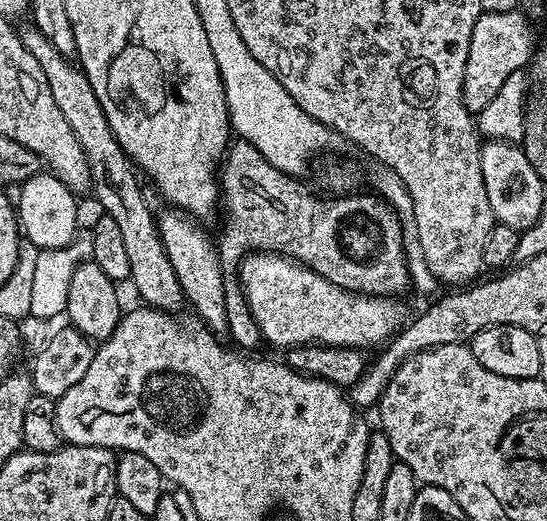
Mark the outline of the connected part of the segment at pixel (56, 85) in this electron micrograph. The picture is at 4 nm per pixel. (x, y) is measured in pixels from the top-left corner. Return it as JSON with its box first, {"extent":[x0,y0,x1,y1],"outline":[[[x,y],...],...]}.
{"extent":[20,27,184,313],"outline":[[[36,27],[21,29],[20,35],[32,58],[40,62],[40,70],[44,70],[44,78],[48,78],[56,106],[60,106],[68,126],[72,126],[72,132],[76,138],[80,138],[80,146],[90,166],[92,193],[98,199],[101,211],[110,216],[112,222],[116,222],[124,237],[124,251],[128,253],[130,271],[129,283],[134,284],[138,291],[138,296],[142,299],[139,301],[151,308],[161,308],[163,312],[177,313],[178,307],[183,307],[184,304],[182,287],[176,278],[176,270],[172,270],[172,262],[168,262],[164,242],[158,233],[155,209],[150,209],[150,204],[142,193],[143,181],[136,171],[134,161],[127,156],[108,126],[108,118],[100,106],[100,98],[96,98],[96,90],[92,90],[92,82],[88,82],[85,72],[71,57],[60,54],[60,50],[56,50],[56,46],[52,46],[52,42],[38,32]]]}

